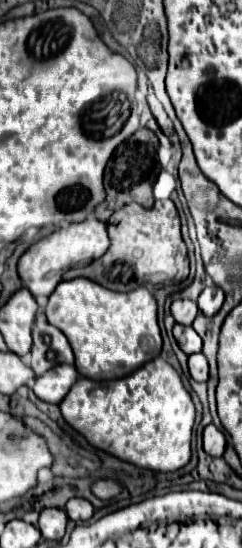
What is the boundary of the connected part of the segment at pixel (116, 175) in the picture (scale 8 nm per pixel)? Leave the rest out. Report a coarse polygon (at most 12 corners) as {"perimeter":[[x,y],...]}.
{"perimeter":[[148,128],[124,140],[104,172],[96,218],[138,202],[152,208],[160,174]]}

